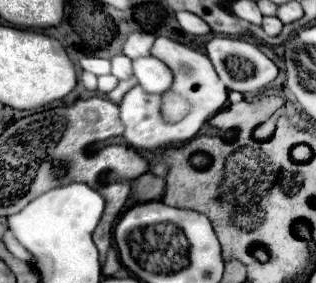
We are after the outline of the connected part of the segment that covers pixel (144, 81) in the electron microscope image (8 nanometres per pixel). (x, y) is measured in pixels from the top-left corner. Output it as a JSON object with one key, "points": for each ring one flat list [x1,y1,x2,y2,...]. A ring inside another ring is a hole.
{"points":[[153,56,133,60,133,76,137,78,139,86,149,94,163,94,173,82,171,70]]}

